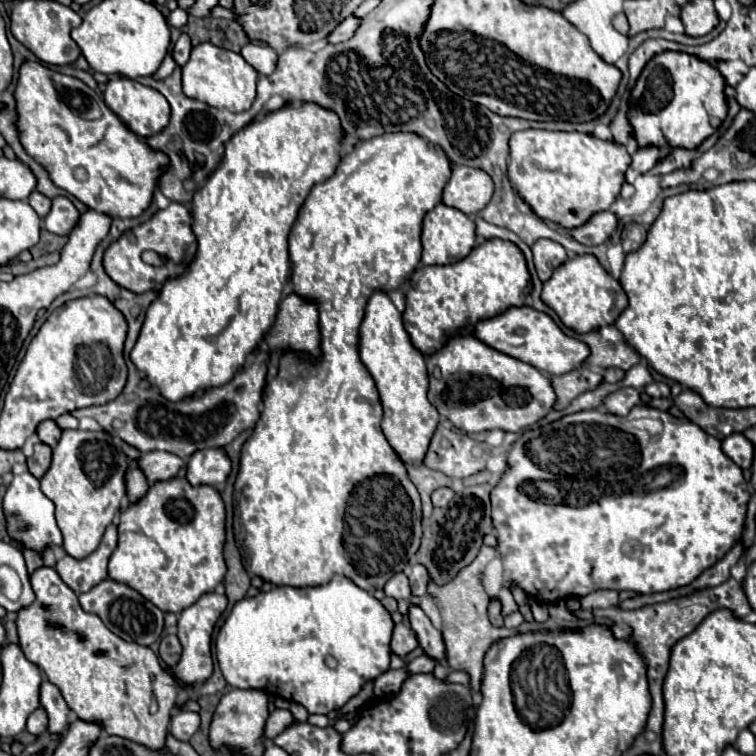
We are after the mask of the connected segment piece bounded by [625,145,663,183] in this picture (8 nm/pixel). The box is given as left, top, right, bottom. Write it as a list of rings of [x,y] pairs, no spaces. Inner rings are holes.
[[[647,145],[647,147],[641,147],[631,159],[631,165],[627,169],[627,183],[633,183],[637,175],[641,173],[647,173],[659,159],[663,157],[663,149],[655,147],[655,145]]]

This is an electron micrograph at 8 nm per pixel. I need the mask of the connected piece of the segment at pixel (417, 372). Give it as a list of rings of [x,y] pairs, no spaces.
[[[375,291],[367,301],[365,317],[359,327],[359,357],[375,381],[383,407],[381,429],[389,445],[405,465],[421,463],[435,433],[439,413],[427,399],[429,377],[425,369],[425,355],[413,347],[409,333],[403,327],[401,313],[383,291]]]

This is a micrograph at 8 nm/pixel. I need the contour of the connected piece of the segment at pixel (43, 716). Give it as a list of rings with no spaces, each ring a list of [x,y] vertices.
[[[39,707],[27,719],[27,731],[33,735],[41,735],[41,733],[45,733],[45,729],[47,729],[47,713],[43,707]]]

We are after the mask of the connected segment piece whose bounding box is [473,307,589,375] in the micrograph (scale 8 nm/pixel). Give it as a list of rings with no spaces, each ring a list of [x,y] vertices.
[[[533,307],[507,309],[499,317],[479,321],[475,325],[473,337],[483,341],[489,347],[493,347],[505,355],[511,355],[519,361],[525,361],[525,363],[533,365],[535,369],[549,373],[549,375],[569,373],[589,357],[589,347],[585,343],[581,343],[573,337],[567,337],[549,315],[545,315]]]

